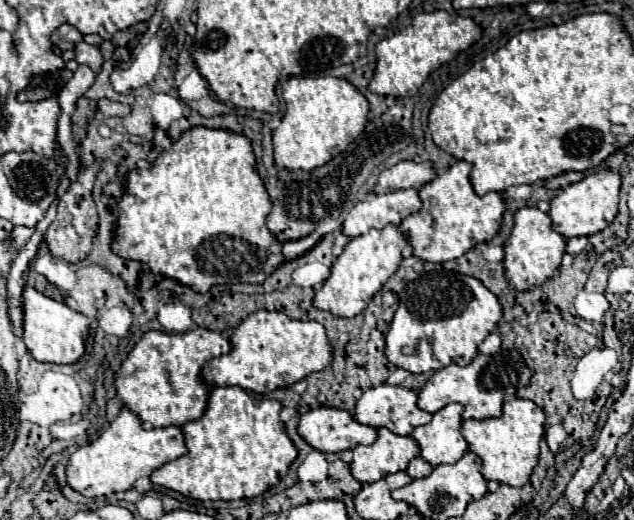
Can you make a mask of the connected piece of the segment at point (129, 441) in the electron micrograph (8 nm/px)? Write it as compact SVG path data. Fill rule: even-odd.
M123 407L119 417L109 425L107 431L103 431L95 441L91 441L85 447L79 447L71 455L67 467L67 481L75 491L83 493L85 497L111 495L117 491L131 489L137 479L149 477L155 469L179 459L185 453L187 447L181 427L171 425L145 429L141 419L127 407Z

